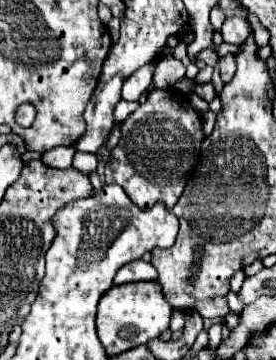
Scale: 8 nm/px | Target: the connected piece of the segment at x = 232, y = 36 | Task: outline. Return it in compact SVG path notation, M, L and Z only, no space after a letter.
M228 17L220 29L222 37L226 43L234 43L240 45L246 41L246 37L250 35L250 23L246 17Z

